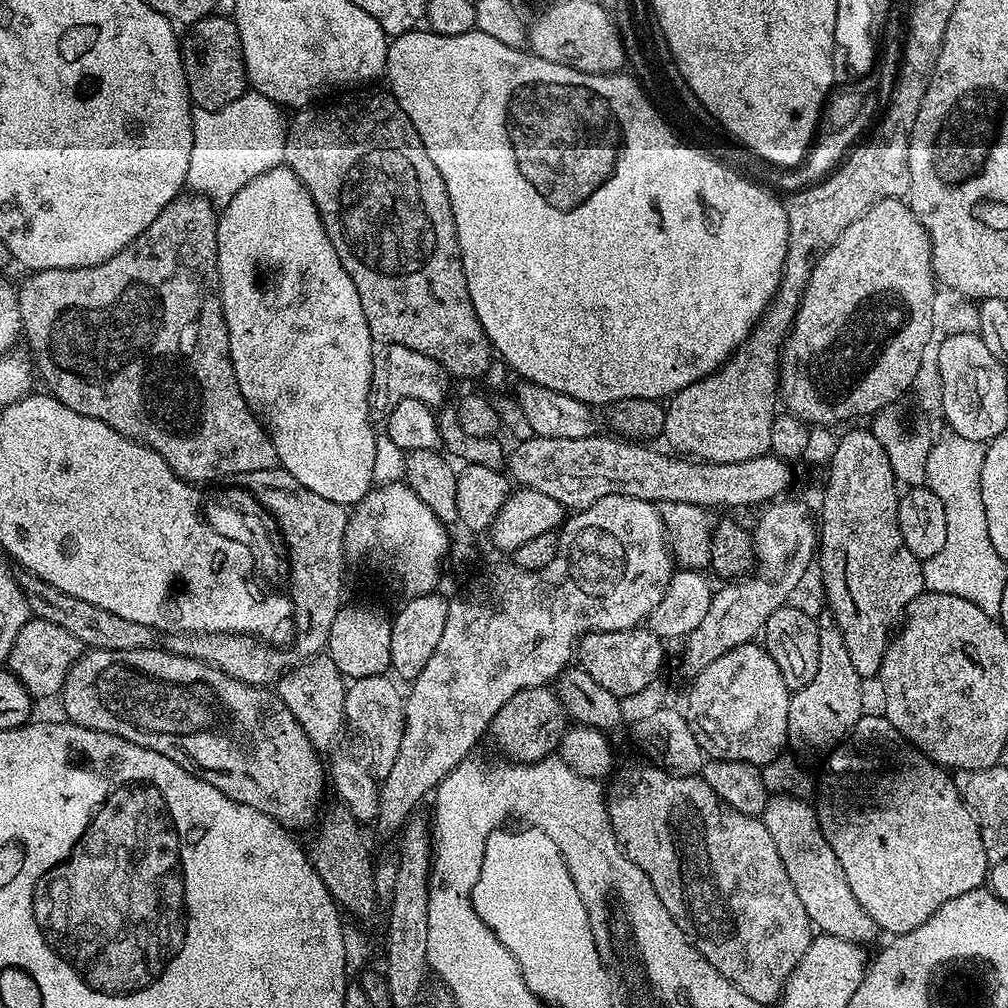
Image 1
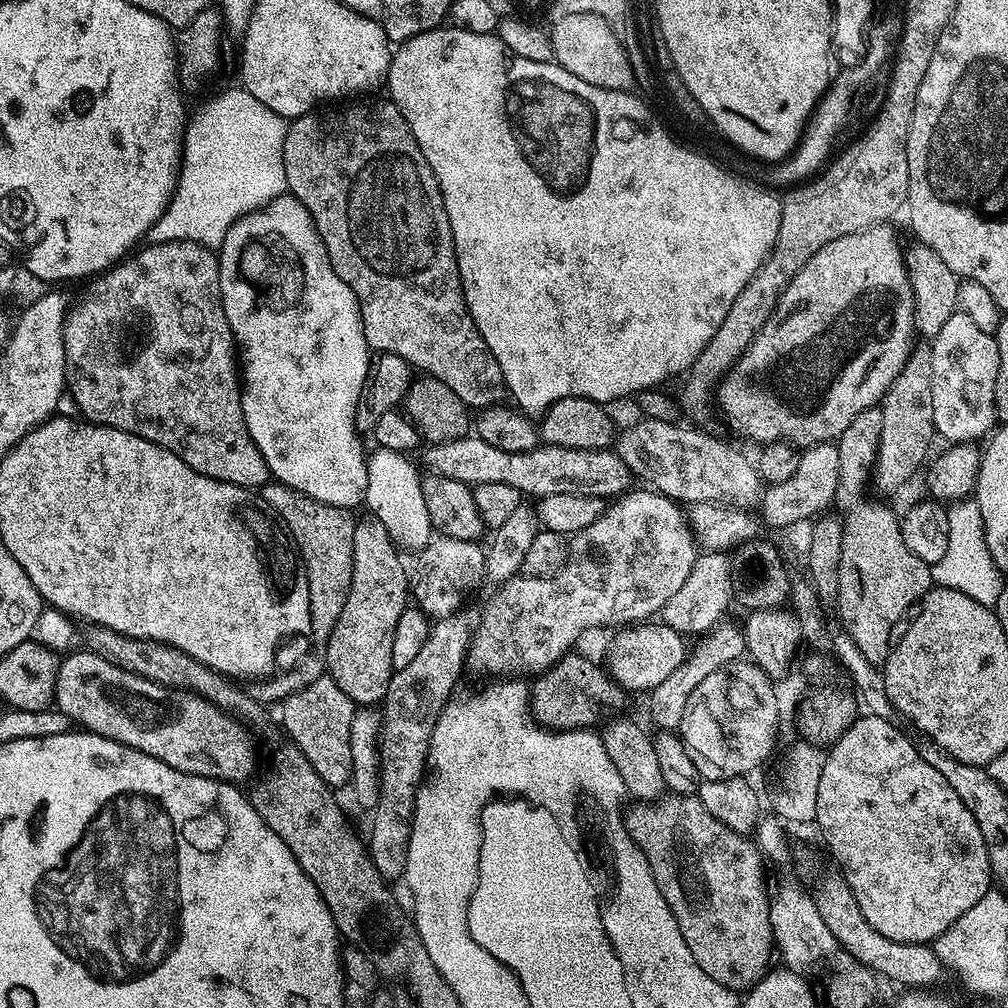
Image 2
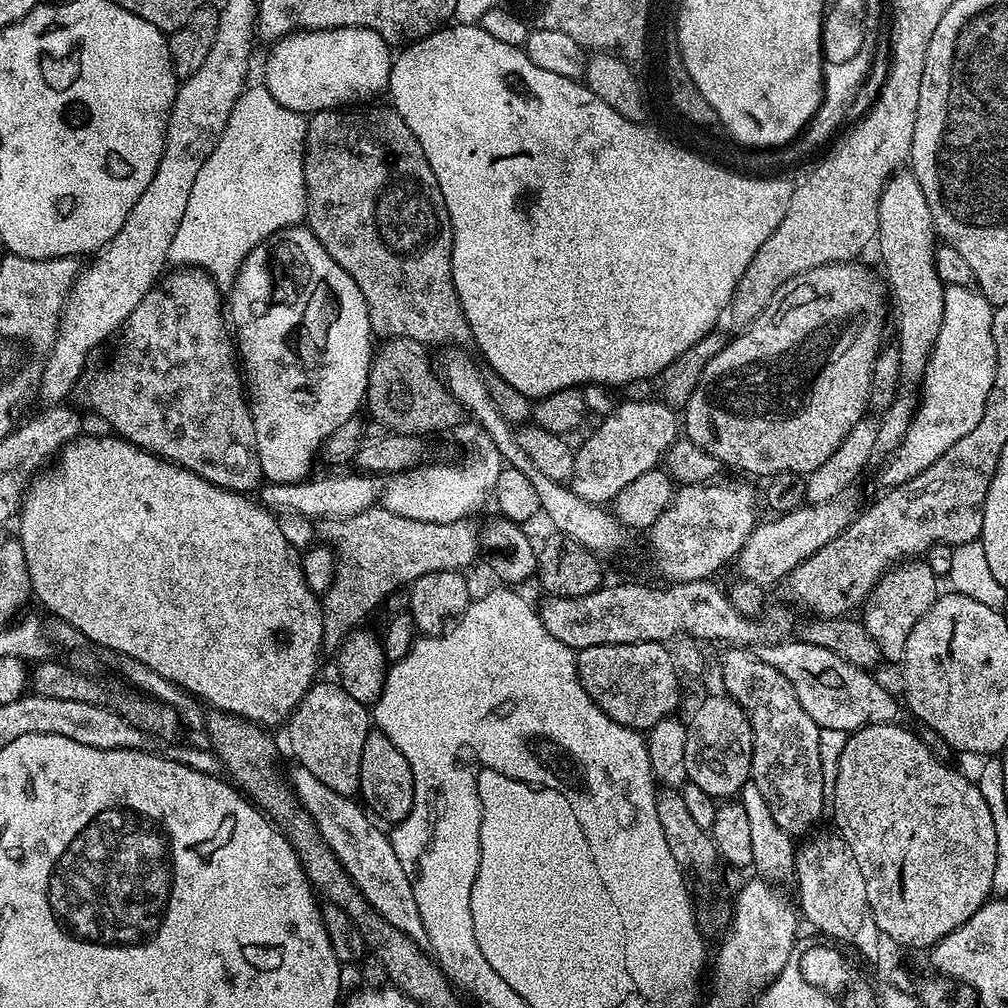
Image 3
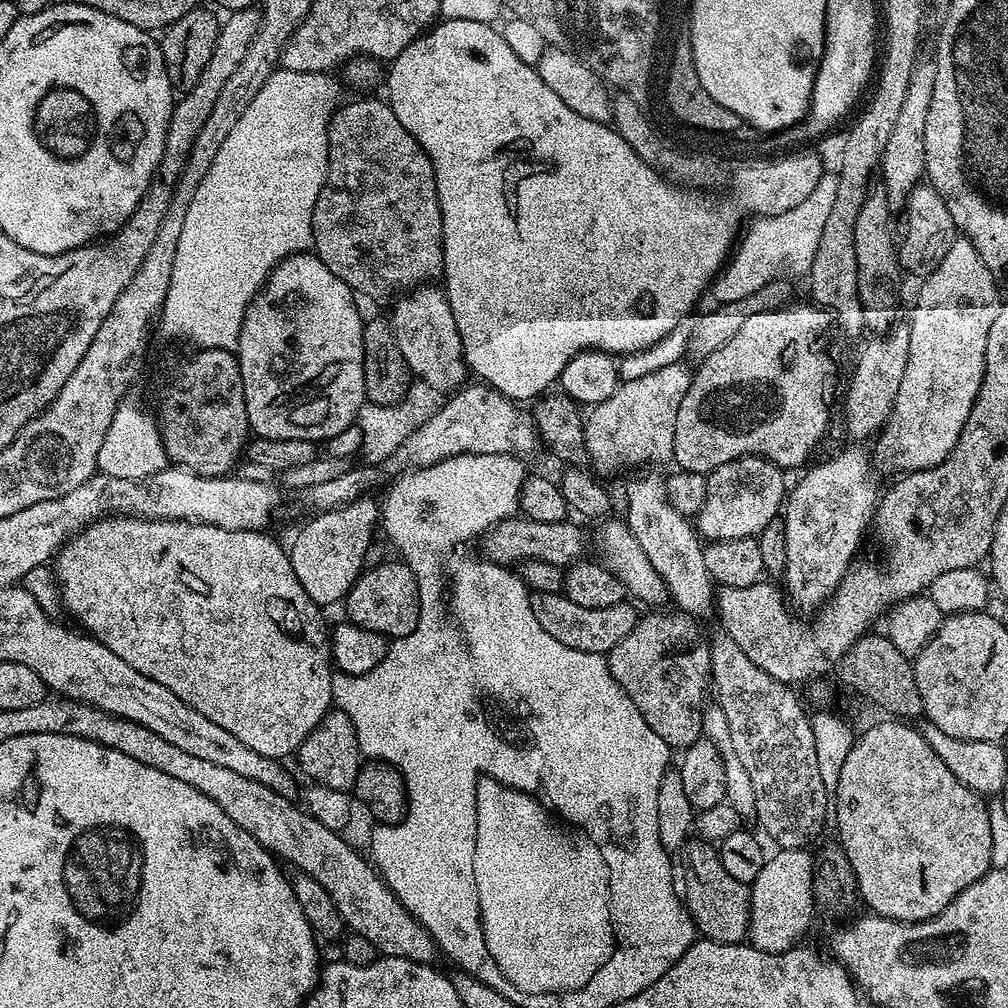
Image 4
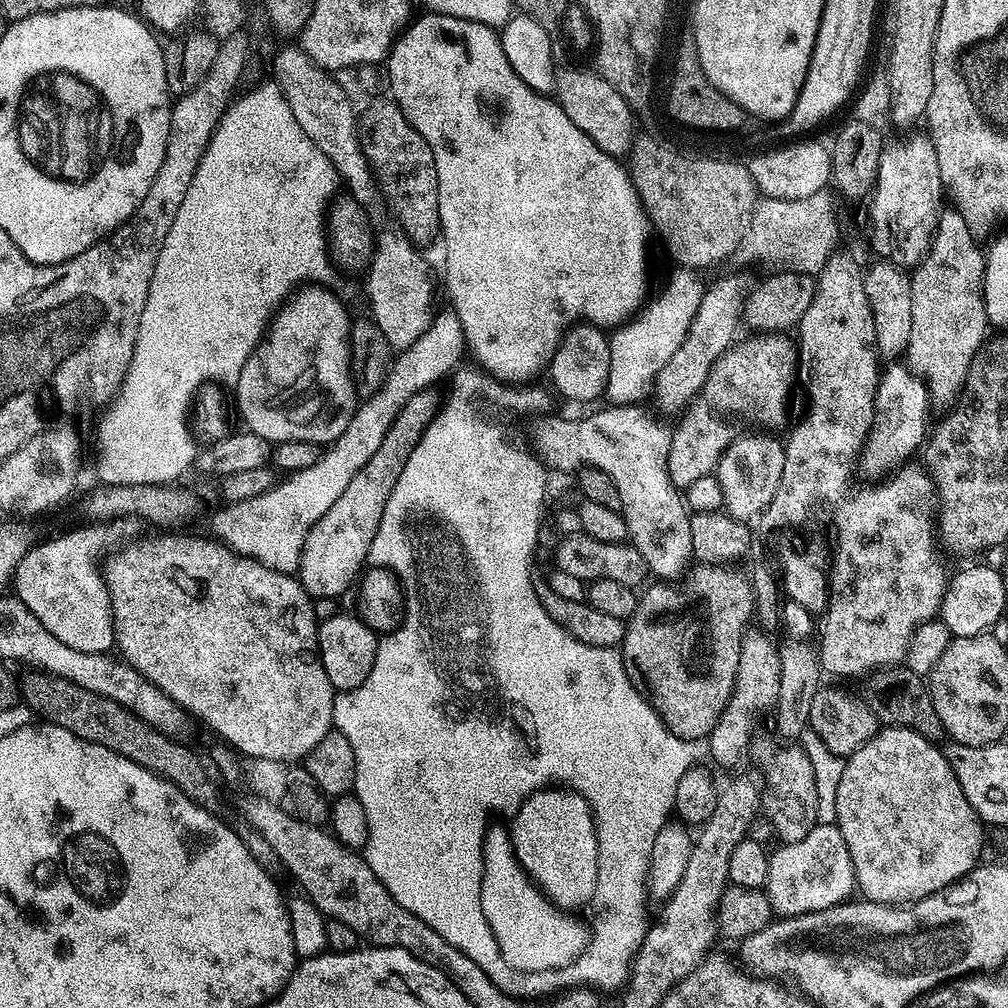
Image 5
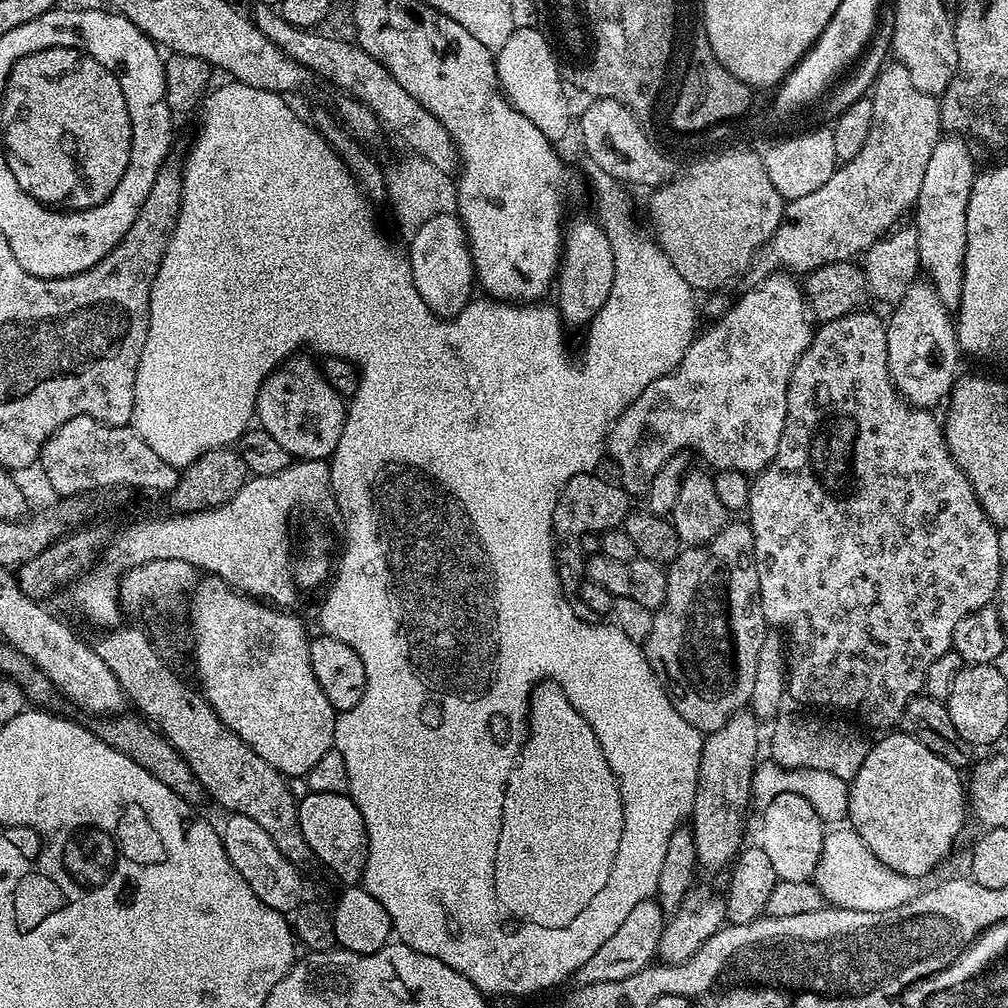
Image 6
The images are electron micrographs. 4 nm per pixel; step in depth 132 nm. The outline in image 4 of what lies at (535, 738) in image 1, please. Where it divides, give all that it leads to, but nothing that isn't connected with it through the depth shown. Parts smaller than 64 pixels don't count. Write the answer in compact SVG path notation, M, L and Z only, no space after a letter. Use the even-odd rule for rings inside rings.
M652 610L649 616L641 615L637 619L634 630L618 642L608 653L608 665L610 674L626 690L626 694L638 706L642 718L658 734L658 738L665 740L669 748L683 750L701 739L703 730L704 707L710 700L710 685L712 681L711 647L700 637L700 624L695 615L671 610L672 612L660 612L664 610Z

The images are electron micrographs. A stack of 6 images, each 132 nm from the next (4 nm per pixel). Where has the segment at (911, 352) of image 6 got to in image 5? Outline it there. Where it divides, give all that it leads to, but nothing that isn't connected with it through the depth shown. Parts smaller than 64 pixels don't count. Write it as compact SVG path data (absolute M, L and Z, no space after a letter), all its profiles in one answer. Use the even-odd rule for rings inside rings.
M898 362L889 363L892 365L889 368L887 365L880 374L874 398L874 422L866 445L866 452L867 455L877 456L880 460L904 462L912 458L915 452L917 455L921 451L929 435L928 404L930 405L930 397L928 385L908 367L907 363L894 363Z

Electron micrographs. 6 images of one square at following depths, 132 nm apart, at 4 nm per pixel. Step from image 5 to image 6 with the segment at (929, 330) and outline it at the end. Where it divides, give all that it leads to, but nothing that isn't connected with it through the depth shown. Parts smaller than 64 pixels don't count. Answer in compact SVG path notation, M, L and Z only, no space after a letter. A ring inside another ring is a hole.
M952 134L938 140L934 154L930 154L930 163L926 166L922 190L918 190L914 209L914 227L918 234L923 275L949 310L959 309L962 298L962 274L966 258L966 206L970 202L972 184L978 175L978 168L972 165L972 152L963 142L963 139Z

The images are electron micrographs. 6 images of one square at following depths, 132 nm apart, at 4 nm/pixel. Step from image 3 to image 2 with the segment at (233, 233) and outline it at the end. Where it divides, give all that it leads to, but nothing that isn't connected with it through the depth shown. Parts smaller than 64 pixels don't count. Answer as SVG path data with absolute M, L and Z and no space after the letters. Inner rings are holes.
M220 96L209 106L208 112L202 113L193 124L191 121L187 125L182 163L178 168L172 200L147 234L147 239L151 243L164 244L168 240L189 240L195 244L202 244L205 248L219 249L236 220L267 207L269 203L288 192L284 165L284 139L288 133L285 117L265 108L262 112L264 132L240 132L240 115L243 112L244 108L240 105L238 97Z

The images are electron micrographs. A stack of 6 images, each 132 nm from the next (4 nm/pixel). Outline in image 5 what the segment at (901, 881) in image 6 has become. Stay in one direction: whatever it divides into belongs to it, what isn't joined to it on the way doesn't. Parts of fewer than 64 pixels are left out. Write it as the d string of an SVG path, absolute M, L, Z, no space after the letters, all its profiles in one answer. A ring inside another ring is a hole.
M817 823L802 842L784 844L769 855L766 893L773 913L781 917L801 916L804 912L817 912L843 904L857 888L856 871L850 862L850 850L846 850L846 838L842 838L835 823Z

